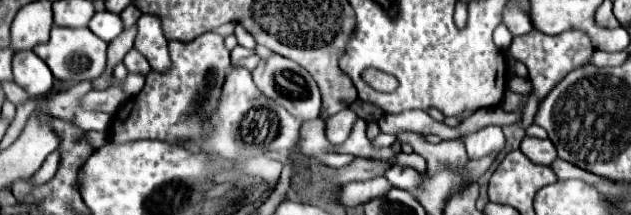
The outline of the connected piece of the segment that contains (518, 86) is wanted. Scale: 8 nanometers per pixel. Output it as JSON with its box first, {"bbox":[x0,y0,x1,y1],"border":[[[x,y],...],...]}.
{"bbox":[509,77,531,95],"border":[[[515,77],[509,81],[509,89],[513,93],[521,93],[521,95],[529,95],[531,93],[531,81],[529,77]]]}

